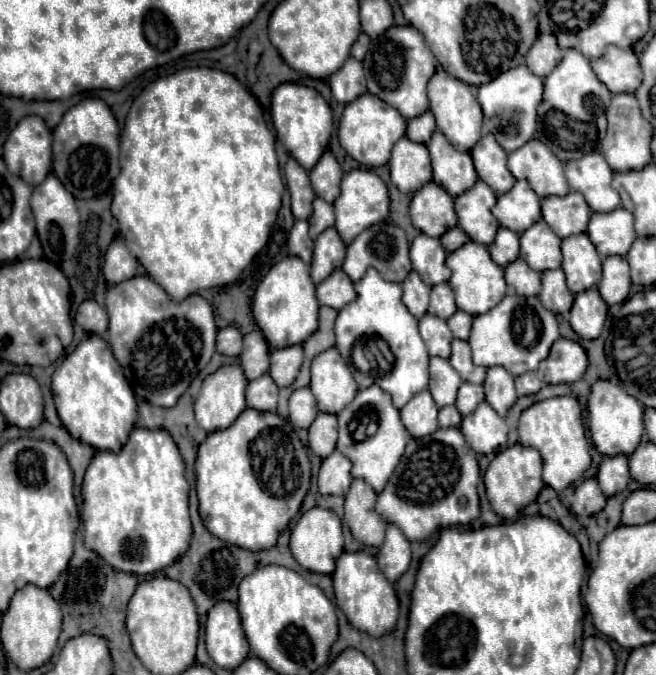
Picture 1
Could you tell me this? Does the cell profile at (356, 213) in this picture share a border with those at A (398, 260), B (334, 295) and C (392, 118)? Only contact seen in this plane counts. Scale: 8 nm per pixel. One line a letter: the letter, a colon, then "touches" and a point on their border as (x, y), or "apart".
A: touches (365, 229)
B: apart
C: touches (367, 167)

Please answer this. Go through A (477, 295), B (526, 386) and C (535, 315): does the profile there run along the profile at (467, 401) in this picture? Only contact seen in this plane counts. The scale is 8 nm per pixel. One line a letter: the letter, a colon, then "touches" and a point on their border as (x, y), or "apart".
A: apart
B: apart
C: apart

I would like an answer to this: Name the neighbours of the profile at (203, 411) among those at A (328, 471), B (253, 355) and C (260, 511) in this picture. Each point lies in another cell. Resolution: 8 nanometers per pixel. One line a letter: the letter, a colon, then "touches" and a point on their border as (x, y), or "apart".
A: apart
B: touches (243, 371)
C: touches (228, 426)

